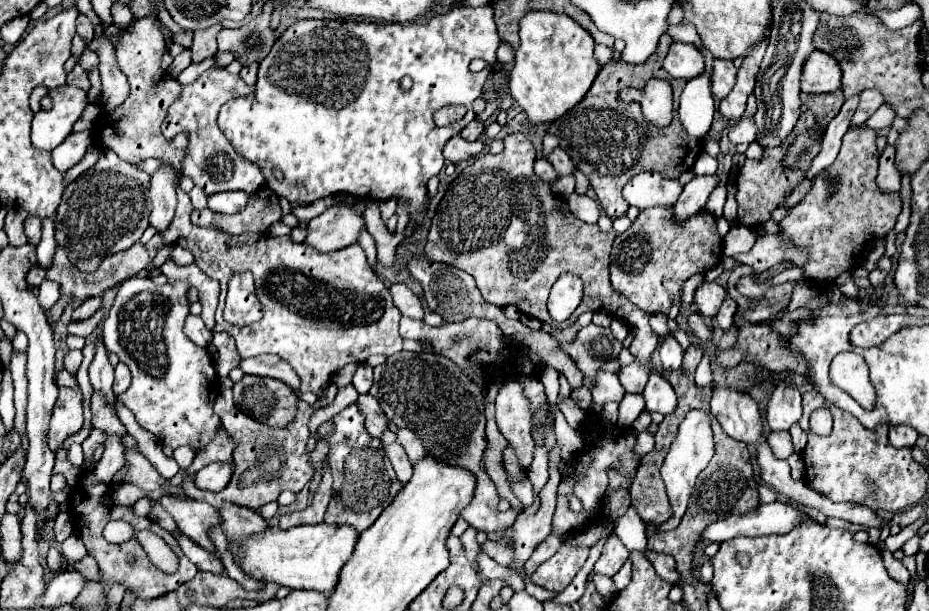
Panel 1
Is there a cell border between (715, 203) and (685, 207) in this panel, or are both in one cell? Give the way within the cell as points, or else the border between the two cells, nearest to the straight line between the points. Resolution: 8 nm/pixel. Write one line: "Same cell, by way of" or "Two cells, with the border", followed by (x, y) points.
Two cells, with the border (704, 209), (706, 202), (710, 197), (710, 194), (719, 186)

